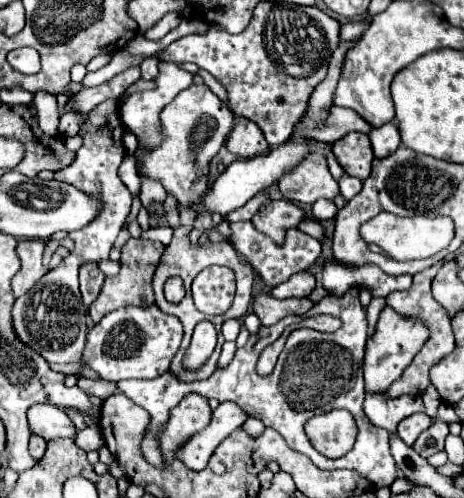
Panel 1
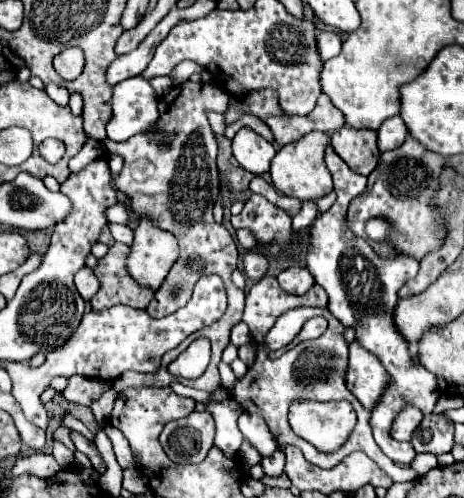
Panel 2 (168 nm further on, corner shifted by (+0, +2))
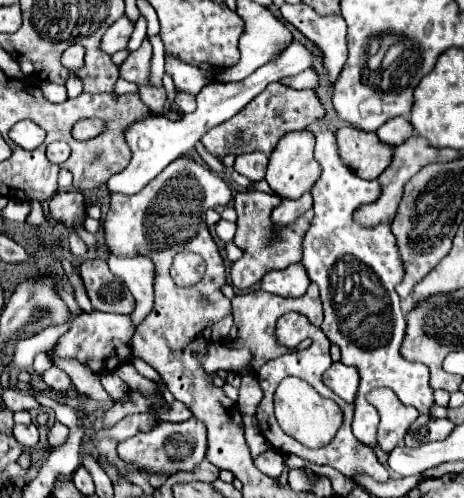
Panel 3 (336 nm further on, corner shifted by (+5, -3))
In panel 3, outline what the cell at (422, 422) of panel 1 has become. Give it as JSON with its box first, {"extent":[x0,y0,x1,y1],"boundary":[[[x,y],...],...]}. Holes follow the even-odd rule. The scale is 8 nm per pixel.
{"extent":[368,388,418,452],"boundary":[[[378,388],[368,398],[380,412],[378,446],[384,452],[392,452],[392,448],[396,448],[404,440],[410,424],[418,418],[418,410],[414,406],[402,404],[390,388]]]}

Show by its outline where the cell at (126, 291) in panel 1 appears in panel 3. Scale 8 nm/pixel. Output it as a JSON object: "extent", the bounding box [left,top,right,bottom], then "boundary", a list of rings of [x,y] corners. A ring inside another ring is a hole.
{"extent":[80,258,134,314],"boundary":[[[92,258],[82,262],[80,274],[86,284],[94,310],[118,312],[118,314],[130,314],[134,310],[134,300],[130,300],[130,290],[118,276],[110,272],[106,260]]]}

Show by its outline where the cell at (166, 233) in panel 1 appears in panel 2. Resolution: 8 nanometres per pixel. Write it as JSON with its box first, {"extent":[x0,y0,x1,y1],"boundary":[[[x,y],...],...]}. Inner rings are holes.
{"extent":[107,223,133,245],"boundary":[[[107,223],[107,227],[109,227],[109,231],[111,231],[111,235],[113,235],[115,241],[125,243],[125,245],[129,245],[133,241],[133,231],[129,227],[119,225],[119,223]]]}

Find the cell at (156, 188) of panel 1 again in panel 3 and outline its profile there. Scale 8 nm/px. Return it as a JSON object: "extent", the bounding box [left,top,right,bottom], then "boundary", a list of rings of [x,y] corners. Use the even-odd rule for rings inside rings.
{"extent":[108,256,154,324],"boundary":[[[110,256],[108,266],[110,266],[112,274],[122,278],[126,282],[128,290],[132,292],[132,296],[136,300],[136,310],[132,312],[132,320],[134,320],[134,324],[140,324],[150,314],[152,304],[154,304],[154,264],[152,264],[152,260],[148,260],[146,256]]]}

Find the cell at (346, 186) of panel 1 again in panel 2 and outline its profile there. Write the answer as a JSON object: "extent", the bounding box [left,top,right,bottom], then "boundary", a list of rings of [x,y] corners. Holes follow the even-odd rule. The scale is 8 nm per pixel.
{"extent":[307,145,439,465],"boundary":[[[327,145],[325,149],[325,163],[333,175],[333,191],[337,193],[337,201],[331,205],[329,211],[317,215],[317,219],[313,221],[313,225],[309,227],[309,251],[307,251],[307,269],[311,271],[311,275],[315,277],[315,281],[327,291],[329,295],[329,305],[327,309],[331,311],[331,315],[335,319],[339,319],[345,327],[353,327],[355,329],[355,339],[357,343],[367,349],[369,353],[373,353],[381,365],[385,367],[387,375],[389,375],[389,383],[381,395],[381,399],[377,401],[377,405],[373,407],[371,411],[371,429],[373,429],[373,437],[377,441],[377,445],[381,447],[381,451],[393,459],[395,463],[399,465],[409,465],[415,457],[415,451],[411,447],[411,443],[399,443],[395,441],[391,435],[389,435],[389,427],[397,415],[397,411],[401,411],[401,407],[405,407],[405,403],[413,403],[415,407],[419,407],[421,411],[433,411],[437,399],[439,399],[439,387],[437,387],[437,379],[433,373],[429,373],[425,367],[421,367],[419,363],[413,363],[413,355],[409,351],[409,343],[407,339],[397,331],[397,325],[395,325],[395,319],[393,319],[393,313],[395,313],[395,307],[397,307],[397,291],[417,275],[419,271],[419,261],[411,255],[393,255],[393,257],[381,257],[377,255],[371,245],[367,245],[361,237],[357,237],[349,227],[347,227],[347,207],[349,203],[361,195],[367,187],[367,177],[365,175],[359,175],[359,173],[353,173],[345,163],[343,159],[333,151],[331,145]]]}

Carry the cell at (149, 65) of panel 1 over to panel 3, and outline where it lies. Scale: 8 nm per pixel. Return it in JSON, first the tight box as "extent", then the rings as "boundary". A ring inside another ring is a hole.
{"extent":[108,42,318,194],"boundary":[[[292,42],[282,56],[276,62],[268,62],[260,66],[256,72],[252,72],[248,78],[240,82],[210,82],[206,84],[200,94],[198,94],[198,108],[192,114],[184,114],[180,120],[170,120],[162,114],[152,114],[138,118],[134,124],[130,124],[124,130],[124,138],[132,150],[132,160],[126,170],[114,174],[108,180],[108,190],[110,192],[120,192],[120,194],[136,194],[140,192],[156,174],[160,174],[172,160],[176,160],[182,154],[194,154],[196,142],[214,126],[218,126],[224,120],[230,120],[234,114],[238,114],[250,100],[254,100],[268,84],[278,82],[286,76],[296,76],[304,70],[308,70],[318,56],[314,56],[304,44]]]}

